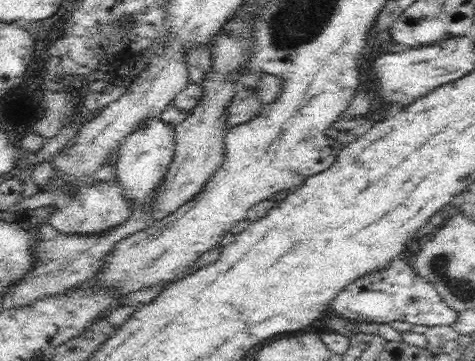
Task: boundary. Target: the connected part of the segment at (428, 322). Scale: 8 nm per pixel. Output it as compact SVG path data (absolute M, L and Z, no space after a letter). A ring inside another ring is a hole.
M398 257L392 258L385 266L360 275L348 284L330 301L329 309L344 320L389 324L393 321L412 325L434 326L453 325L456 313L446 306L435 287L419 276L412 263L404 263Z

